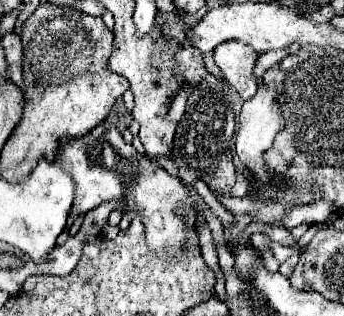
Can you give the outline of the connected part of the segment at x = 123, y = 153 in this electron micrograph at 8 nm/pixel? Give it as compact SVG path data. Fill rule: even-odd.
M99 123L95 129L91 129L87 135L79 139L71 139L67 143L61 143L57 157L61 165L71 173L75 185L77 185L77 203L71 207L71 215L79 217L103 201L111 199L123 199L123 205L119 207L125 213L125 207L129 205L129 213L139 213L143 217L143 225L147 231L147 243L155 251L167 251L173 255L177 247L181 247L181 233L185 233L185 223L179 215L175 215L175 207L179 203L191 203L197 211L197 195L193 189L187 189L181 185L179 179L171 177L163 167L151 163L145 155L139 155L133 145L125 143L121 133L111 123ZM111 145L117 159L115 169L109 169L103 161L103 149Z

